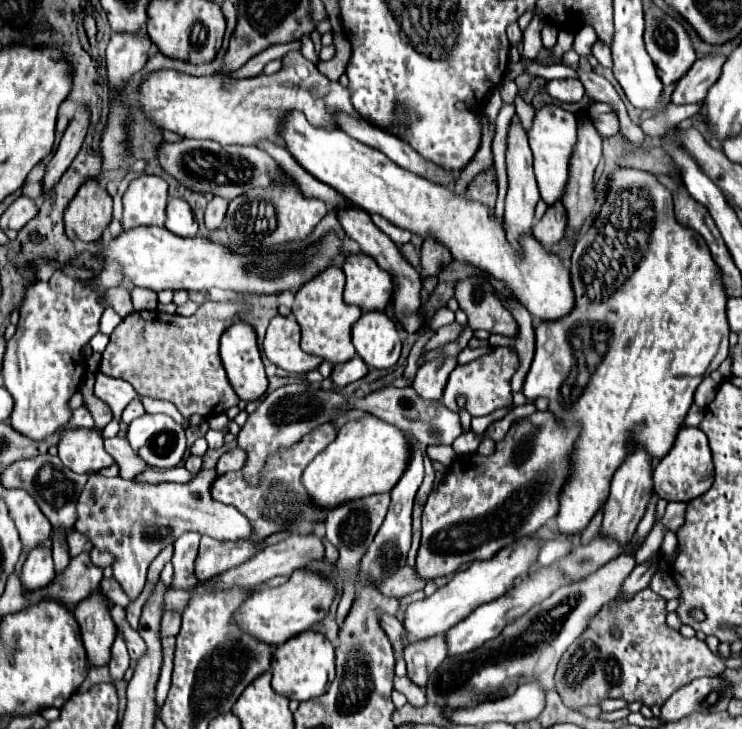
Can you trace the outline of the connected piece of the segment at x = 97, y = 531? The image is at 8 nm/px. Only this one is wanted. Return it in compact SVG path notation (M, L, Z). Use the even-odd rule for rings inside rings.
M215 467L213 469L201 469L191 481L187 481L183 485L179 485L179 483L151 485L151 483L135 483L135 481L125 481L121 477L101 477L101 475L89 477L89 483L85 485L83 493L79 495L79 503L77 503L79 517L77 517L75 529L81 531L83 535L87 535L97 549L105 549L111 555L115 555L113 575L119 581L119 585L123 587L129 601L135 601L141 595L151 561L161 553L161 549L167 543L173 543L185 531L195 531L195 533L209 535L209 537L221 539L221 541L247 539L251 535L251 527L249 527L249 521L245 519L245 515L241 515L231 505L217 503L217 501L211 499L209 487L215 481L215 477L217 477Z

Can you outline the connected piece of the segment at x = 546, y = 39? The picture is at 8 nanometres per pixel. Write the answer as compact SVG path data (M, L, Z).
M545 23L541 31L541 39L544 47L551 48L557 42L558 29L550 23Z

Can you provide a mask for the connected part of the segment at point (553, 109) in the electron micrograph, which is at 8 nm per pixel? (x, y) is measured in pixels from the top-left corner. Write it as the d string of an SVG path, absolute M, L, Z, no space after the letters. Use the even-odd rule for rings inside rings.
M545 105L539 111L535 111L533 125L527 131L527 137L529 137L529 147L535 159L535 177L537 177L541 199L547 205L555 203L561 199L561 191L565 189L565 183L567 183L569 157L577 141L577 117L575 113L569 113L557 105Z

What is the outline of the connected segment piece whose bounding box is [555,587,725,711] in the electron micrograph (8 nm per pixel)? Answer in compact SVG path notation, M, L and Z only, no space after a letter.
M641 589L629 601L613 599L589 619L587 629L561 657L555 673L555 689L563 703L577 711L585 705L599 705L603 699L641 701L647 707L663 705L679 687L697 677L725 671L725 661L705 641L685 639L665 621L667 599L655 591Z

